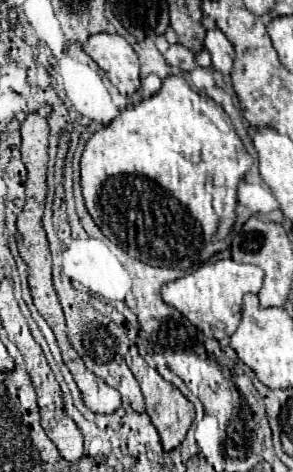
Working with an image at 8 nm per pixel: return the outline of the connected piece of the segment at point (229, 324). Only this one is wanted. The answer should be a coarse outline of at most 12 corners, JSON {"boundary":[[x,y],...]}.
{"boundary":[[204,263],[162,287],[162,299],[206,337],[232,337],[242,297],[264,271]]}

